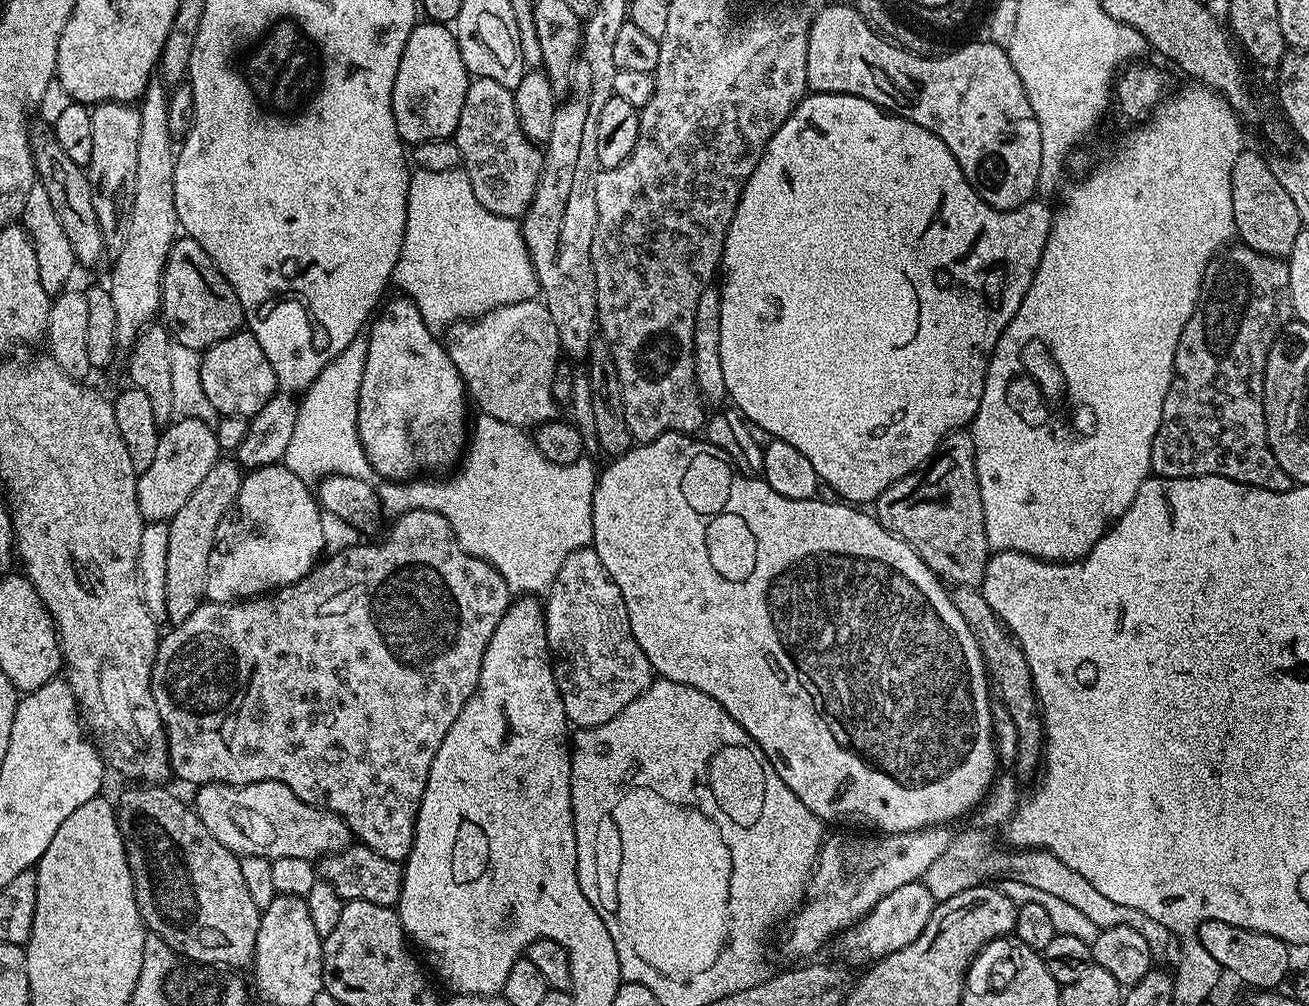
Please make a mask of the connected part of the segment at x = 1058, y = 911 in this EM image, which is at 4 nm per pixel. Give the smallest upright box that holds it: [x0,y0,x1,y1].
[922,828,1173,958]

